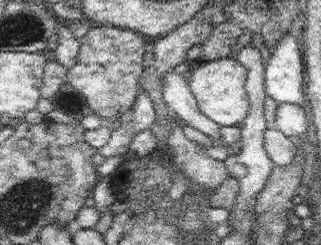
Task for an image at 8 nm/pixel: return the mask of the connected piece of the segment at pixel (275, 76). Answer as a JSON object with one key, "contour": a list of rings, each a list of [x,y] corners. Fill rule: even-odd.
{"contour":[[[298,30],[274,49],[265,69],[264,87],[268,97],[280,103],[304,105],[304,60]]]}

